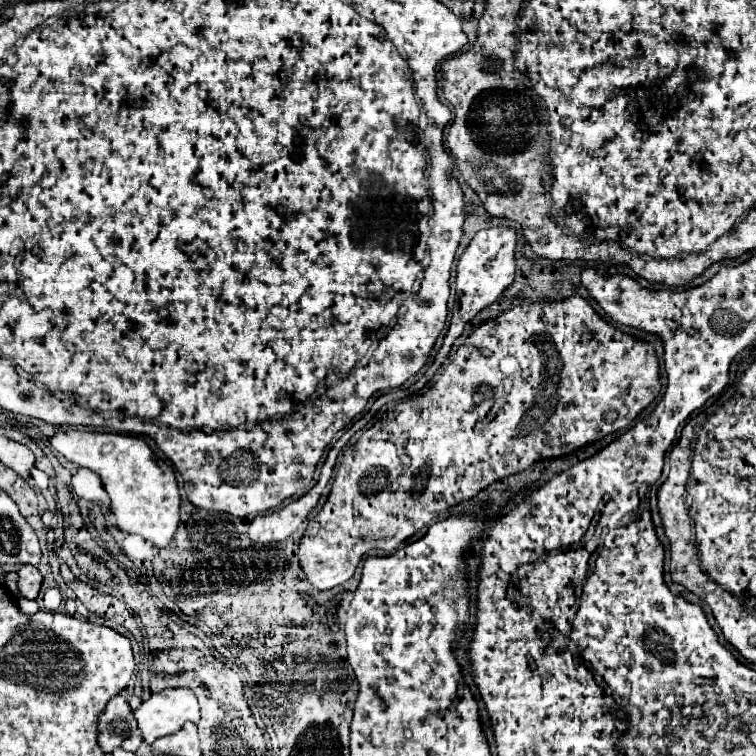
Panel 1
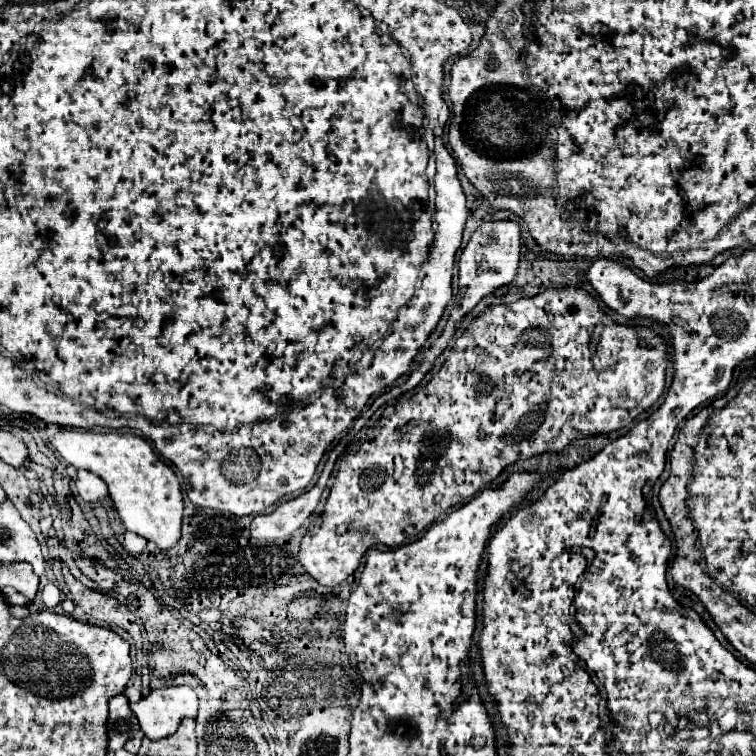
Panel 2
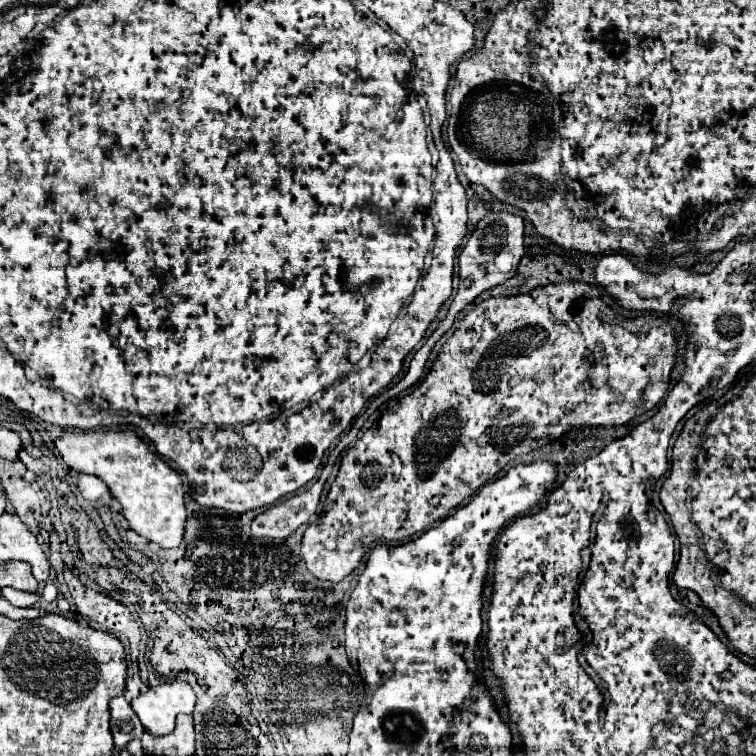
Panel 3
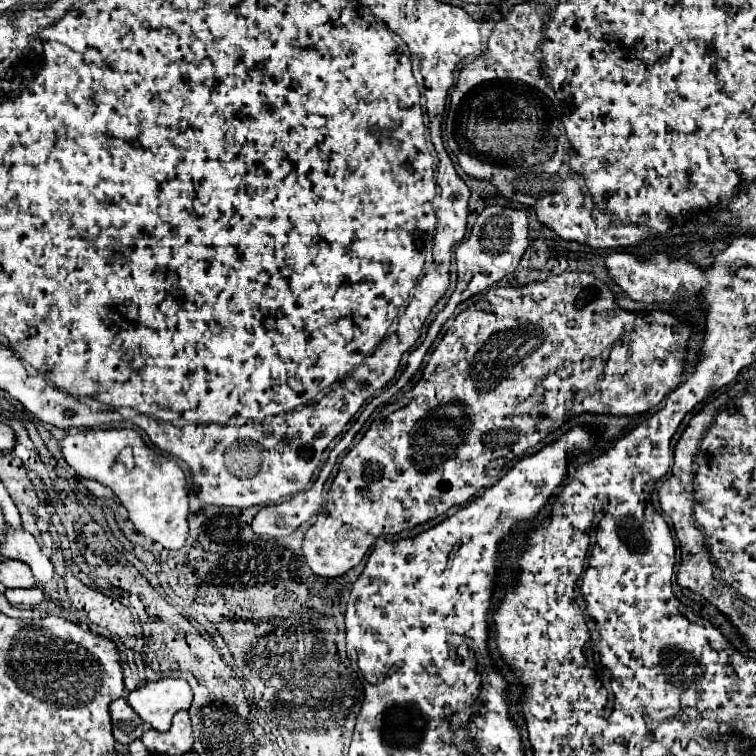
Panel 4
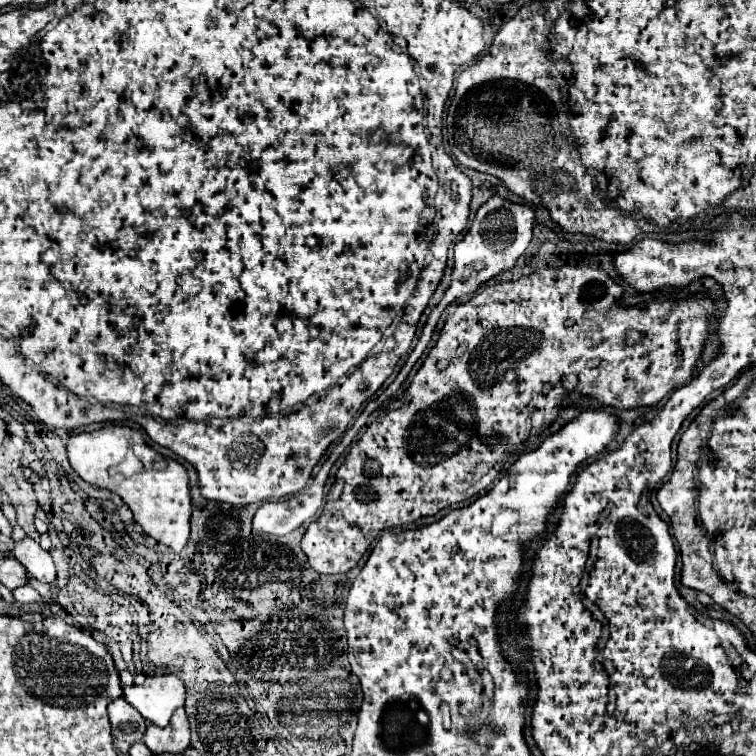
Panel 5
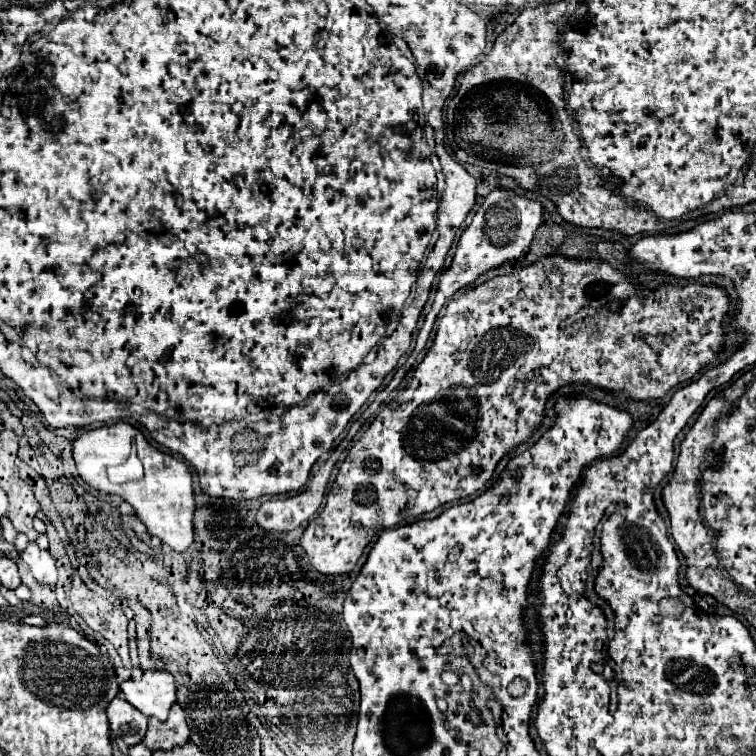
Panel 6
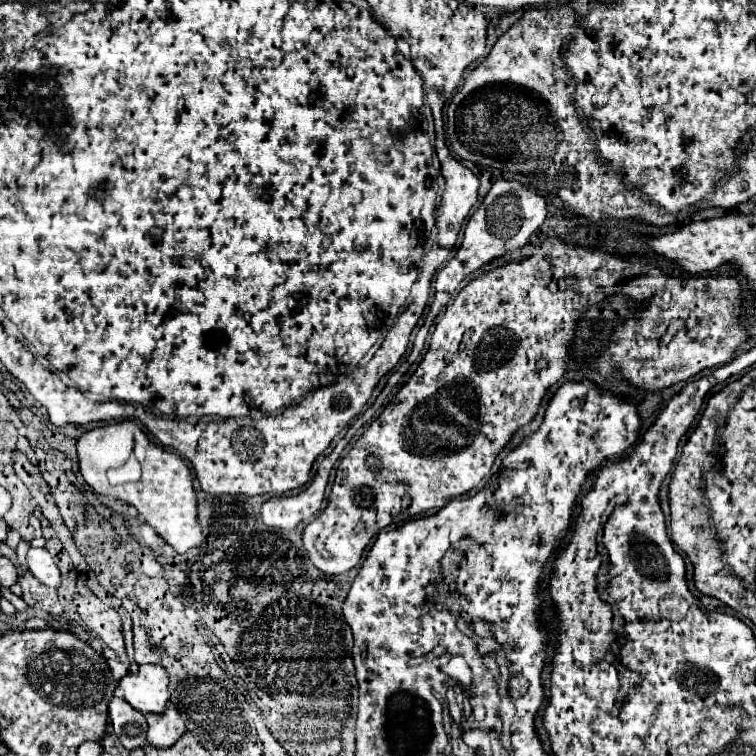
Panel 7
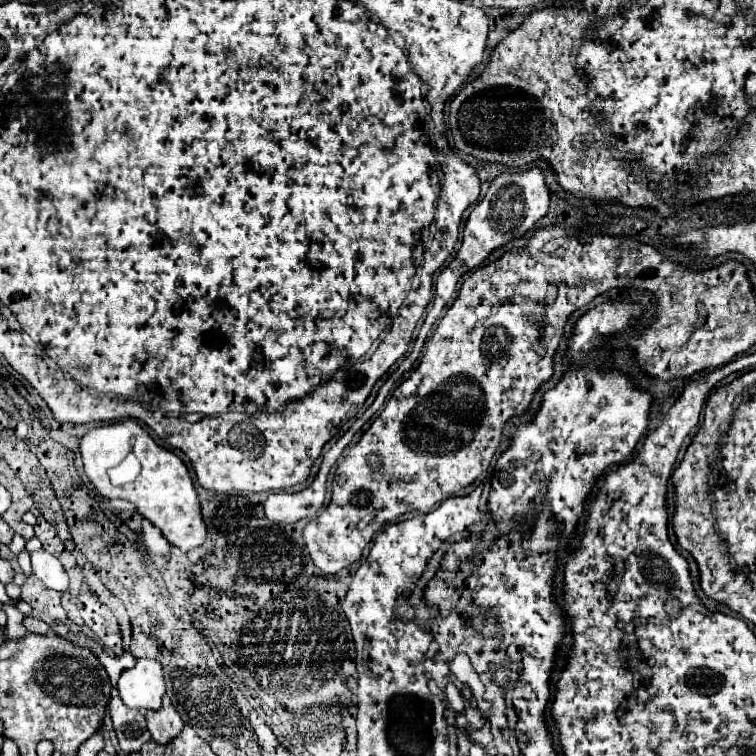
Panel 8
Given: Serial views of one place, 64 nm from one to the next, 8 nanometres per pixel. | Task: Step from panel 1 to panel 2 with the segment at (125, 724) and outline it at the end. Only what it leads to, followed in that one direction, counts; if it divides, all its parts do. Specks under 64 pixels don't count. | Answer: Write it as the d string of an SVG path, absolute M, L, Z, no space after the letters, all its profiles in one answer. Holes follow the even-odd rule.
M124 694L120 696L114 696L110 702L108 702L108 722L106 722L106 728L108 728L108 750L116 752L124 746L126 740L134 738L134 734L140 730L138 726L138 720L134 718L134 712L130 710L130 704L128 704L128 698Z

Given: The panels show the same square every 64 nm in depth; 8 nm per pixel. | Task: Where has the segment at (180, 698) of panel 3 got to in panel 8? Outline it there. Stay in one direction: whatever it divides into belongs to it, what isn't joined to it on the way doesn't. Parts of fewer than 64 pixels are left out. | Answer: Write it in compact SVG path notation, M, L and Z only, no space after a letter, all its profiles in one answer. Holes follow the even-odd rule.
M140 658L132 670L124 670L118 680L118 692L126 706L138 710L158 710L166 692L162 666L158 660Z

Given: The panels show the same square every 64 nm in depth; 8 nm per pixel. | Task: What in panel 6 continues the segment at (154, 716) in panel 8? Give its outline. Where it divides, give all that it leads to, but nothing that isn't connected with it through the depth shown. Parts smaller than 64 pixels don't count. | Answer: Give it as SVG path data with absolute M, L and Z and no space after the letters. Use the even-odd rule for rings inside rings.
M174 704L168 716L168 722L158 722L156 718L148 720L148 732L144 744L150 750L172 750L184 746L190 740L190 728L184 720L184 710Z

